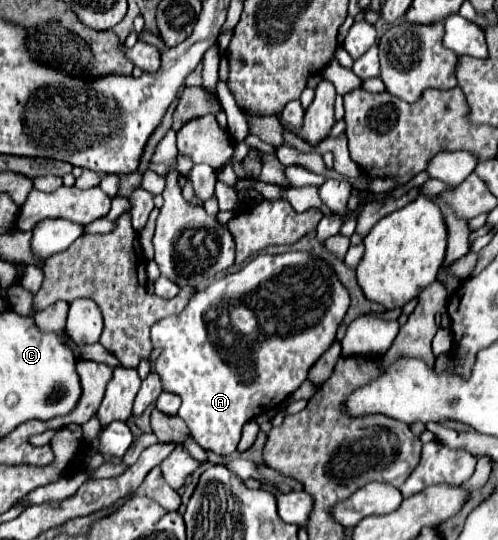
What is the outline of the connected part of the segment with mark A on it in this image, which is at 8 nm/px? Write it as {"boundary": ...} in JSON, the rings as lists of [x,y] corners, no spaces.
{"boundary":[[[288,251],[288,253],[282,253],[282,255],[258,255],[256,259],[252,259],[248,265],[244,265],[240,271],[236,273],[230,273],[226,277],[222,277],[220,281],[208,285],[206,289],[202,291],[196,291],[188,305],[184,307],[184,311],[180,315],[172,315],[172,317],[166,317],[166,319],[160,319],[154,323],[152,327],[152,345],[156,349],[160,349],[160,355],[154,363],[154,369],[158,371],[160,375],[160,381],[162,381],[162,391],[168,391],[168,393],[174,393],[180,397],[182,405],[180,405],[180,411],[178,411],[178,417],[188,425],[194,441],[204,449],[204,451],[212,451],[216,455],[230,455],[232,451],[236,451],[238,447],[238,439],[240,439],[240,431],[242,431],[242,425],[250,419],[254,419],[256,415],[260,413],[266,413],[274,407],[278,407],[280,403],[284,403],[304,381],[306,381],[306,375],[310,371],[310,367],[320,359],[320,355],[334,343],[336,339],[336,329],[338,325],[342,323],[346,311],[350,307],[350,295],[348,295],[348,289],[338,281],[334,269],[320,257],[314,257],[312,253],[308,251]]]}

